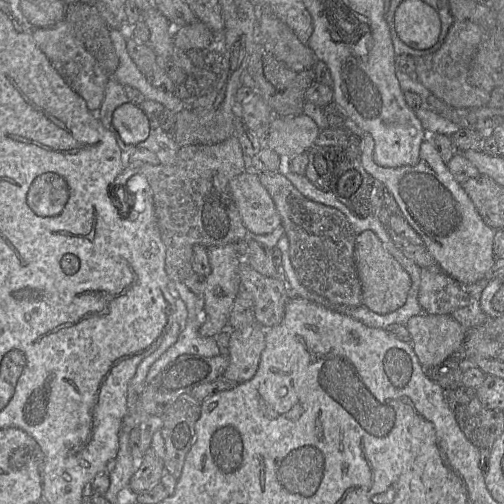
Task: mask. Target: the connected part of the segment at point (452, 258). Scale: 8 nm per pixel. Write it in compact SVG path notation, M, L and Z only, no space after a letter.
M361 132L361 163L364 170L380 182L394 197L401 215L419 234L423 245L439 268L460 284L472 284L484 278L495 264L495 229L484 223L473 202L443 162L430 137L422 142L419 161L413 166L385 168L373 161L374 139Z

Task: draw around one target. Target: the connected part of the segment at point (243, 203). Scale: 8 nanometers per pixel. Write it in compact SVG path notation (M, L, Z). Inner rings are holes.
M247 170L235 176L230 180L229 188L250 234L270 234L281 225L281 218L258 173Z

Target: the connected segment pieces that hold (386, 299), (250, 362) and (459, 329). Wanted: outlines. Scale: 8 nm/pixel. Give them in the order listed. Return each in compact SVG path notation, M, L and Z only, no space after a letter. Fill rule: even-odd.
M373 231L356 236L354 259L362 288L362 305L377 314L389 314L402 307L411 288L411 277L397 260L384 248Z
M254 323L246 328L230 331L229 365L223 376L239 384L251 380L258 370L266 345L266 329Z
M426 313L411 317L405 327L423 369L440 364L455 354L466 330L452 315Z

